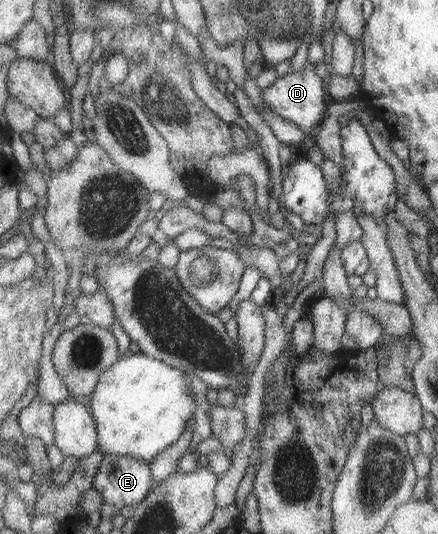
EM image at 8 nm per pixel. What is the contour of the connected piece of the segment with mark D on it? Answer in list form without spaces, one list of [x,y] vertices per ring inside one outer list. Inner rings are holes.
[[[306,64],[303,71],[289,71],[283,77],[278,77],[276,82],[261,93],[263,103],[266,103],[274,113],[300,125],[300,129],[306,131],[306,134],[313,134],[318,130],[318,126],[325,120],[324,114],[331,101],[325,80],[314,70],[315,64]]]

